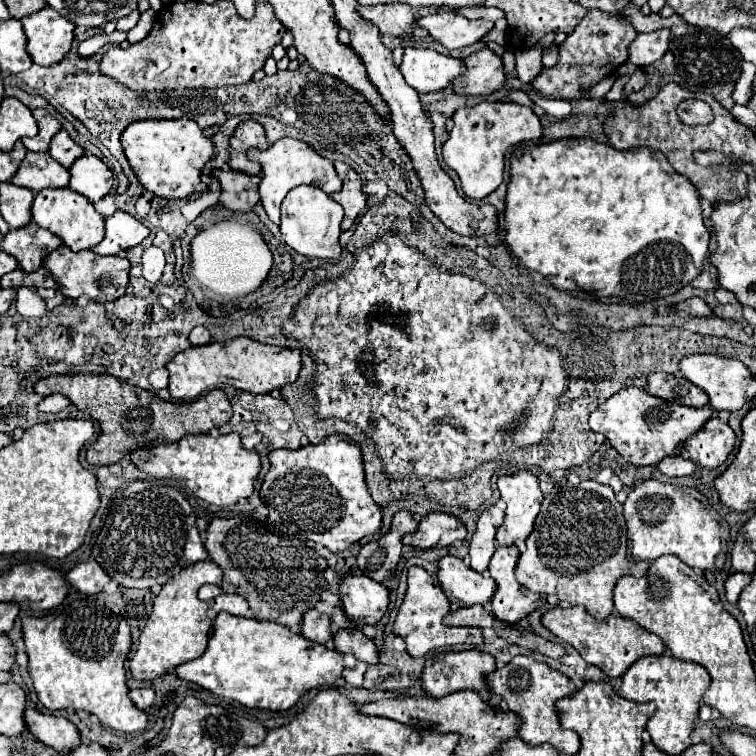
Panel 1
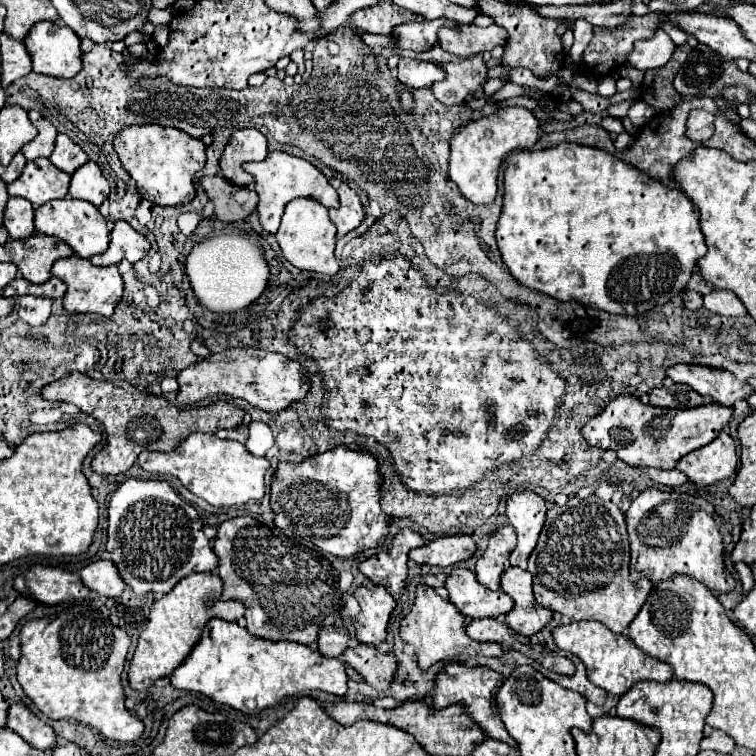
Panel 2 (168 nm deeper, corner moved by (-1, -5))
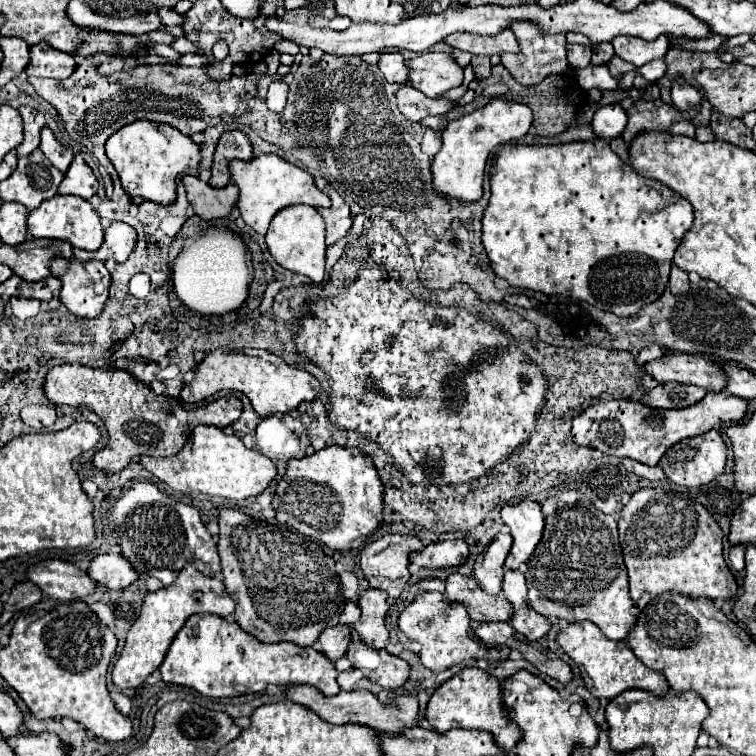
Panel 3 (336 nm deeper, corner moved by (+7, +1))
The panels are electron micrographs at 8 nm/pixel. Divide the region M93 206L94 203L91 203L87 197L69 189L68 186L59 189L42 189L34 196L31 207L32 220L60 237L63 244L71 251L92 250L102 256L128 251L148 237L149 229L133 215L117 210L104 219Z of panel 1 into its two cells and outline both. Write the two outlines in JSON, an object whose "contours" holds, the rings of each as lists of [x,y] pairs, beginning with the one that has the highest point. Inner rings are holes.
{"contours":[[[[42,189],[35,194],[31,207],[33,222],[57,235],[71,251],[92,250],[105,236],[105,221],[87,197],[69,189]]],[[[117,210],[104,219],[105,236],[92,249],[102,256],[117,255],[120,251],[128,251],[139,245],[149,235],[149,229],[140,223],[133,215]]]]}

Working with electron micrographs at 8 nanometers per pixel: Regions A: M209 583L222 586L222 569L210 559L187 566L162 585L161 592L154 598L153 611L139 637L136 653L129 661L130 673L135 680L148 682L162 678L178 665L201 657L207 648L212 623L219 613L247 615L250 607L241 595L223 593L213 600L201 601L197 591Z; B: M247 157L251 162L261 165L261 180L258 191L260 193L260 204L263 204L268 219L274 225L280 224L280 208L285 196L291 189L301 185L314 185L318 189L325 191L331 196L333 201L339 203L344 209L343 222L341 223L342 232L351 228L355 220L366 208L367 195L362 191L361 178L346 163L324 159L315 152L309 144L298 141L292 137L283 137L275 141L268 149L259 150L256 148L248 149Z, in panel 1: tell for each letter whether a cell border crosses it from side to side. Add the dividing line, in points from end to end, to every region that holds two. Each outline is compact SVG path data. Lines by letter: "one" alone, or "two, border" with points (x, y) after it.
A: one
B: two, border (334, 163), (334, 171), (341, 182), (341, 187), (331, 196)

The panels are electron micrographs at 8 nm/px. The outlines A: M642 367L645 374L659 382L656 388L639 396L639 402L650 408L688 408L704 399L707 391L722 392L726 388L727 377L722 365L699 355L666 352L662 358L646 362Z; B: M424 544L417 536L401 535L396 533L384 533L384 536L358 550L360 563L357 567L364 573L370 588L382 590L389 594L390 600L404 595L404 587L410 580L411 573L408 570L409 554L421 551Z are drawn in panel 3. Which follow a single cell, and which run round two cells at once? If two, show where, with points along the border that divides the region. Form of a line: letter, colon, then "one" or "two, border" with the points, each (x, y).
A: two, border (658, 383), (688, 383), (701, 386), (706, 391)
B: one

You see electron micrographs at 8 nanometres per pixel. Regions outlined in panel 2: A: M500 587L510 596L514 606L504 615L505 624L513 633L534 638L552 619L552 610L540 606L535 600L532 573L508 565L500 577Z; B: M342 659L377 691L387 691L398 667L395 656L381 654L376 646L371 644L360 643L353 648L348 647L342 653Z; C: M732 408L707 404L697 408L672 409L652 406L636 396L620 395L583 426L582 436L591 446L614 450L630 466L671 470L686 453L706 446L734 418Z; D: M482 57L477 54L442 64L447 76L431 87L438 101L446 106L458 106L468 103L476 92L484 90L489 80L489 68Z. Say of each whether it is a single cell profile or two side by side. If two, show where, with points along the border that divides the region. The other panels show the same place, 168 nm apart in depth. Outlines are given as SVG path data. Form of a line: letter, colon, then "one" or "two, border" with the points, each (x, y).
A: one
B: one
C: one
D: one

